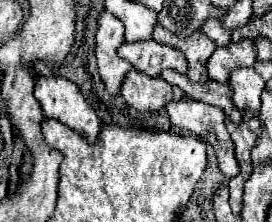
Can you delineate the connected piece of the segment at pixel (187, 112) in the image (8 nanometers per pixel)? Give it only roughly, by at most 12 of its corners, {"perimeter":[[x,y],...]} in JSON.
{"perimeter":[[183,97],[165,109],[175,127],[213,145],[227,179],[239,173],[219,107]]}

